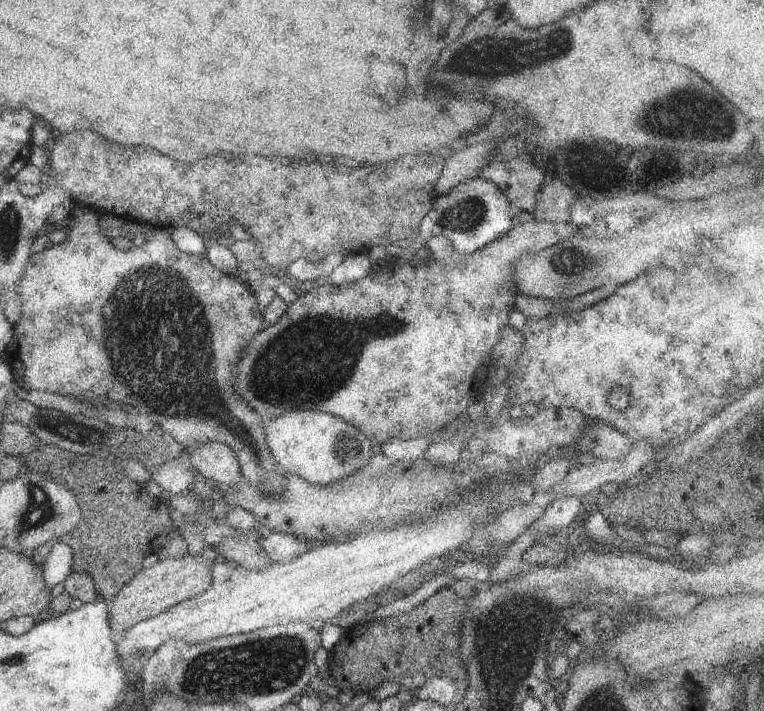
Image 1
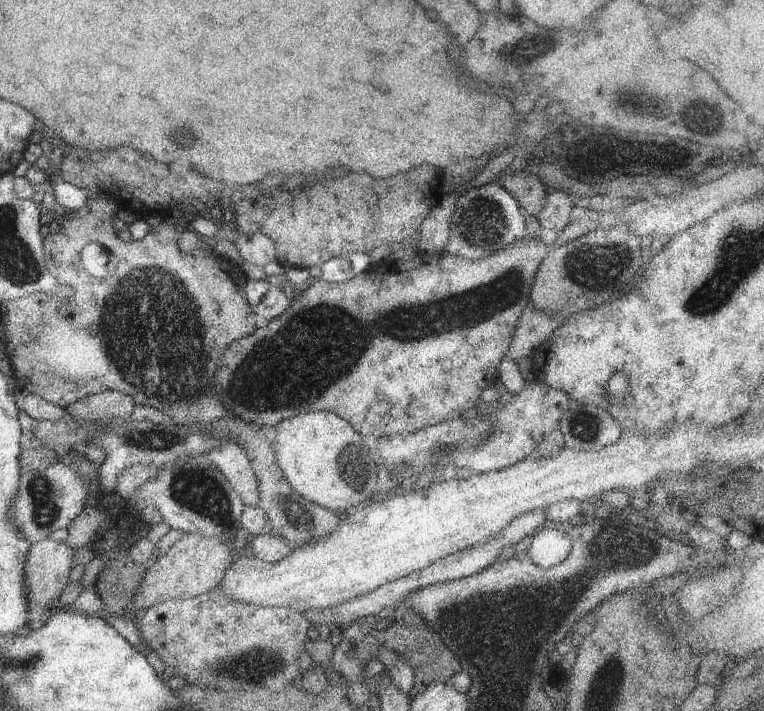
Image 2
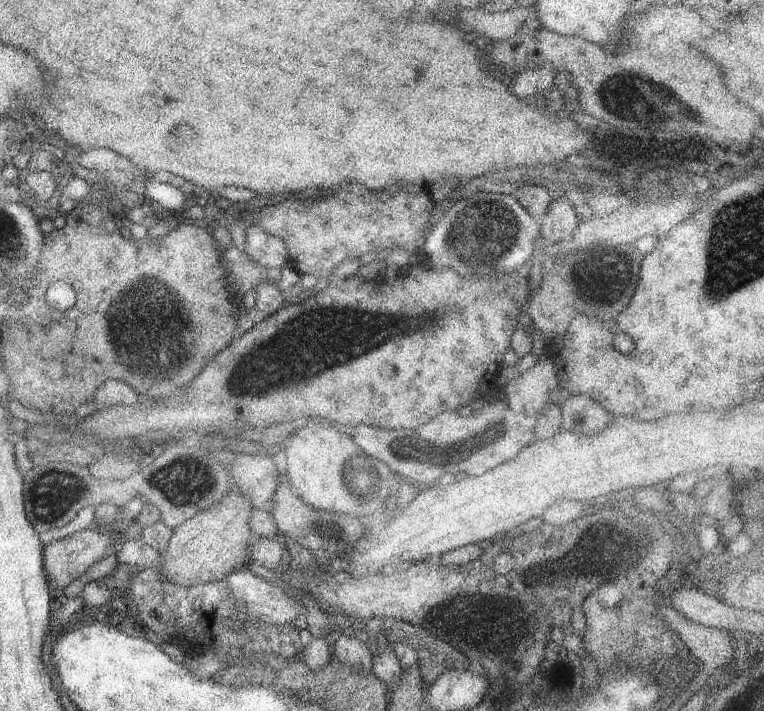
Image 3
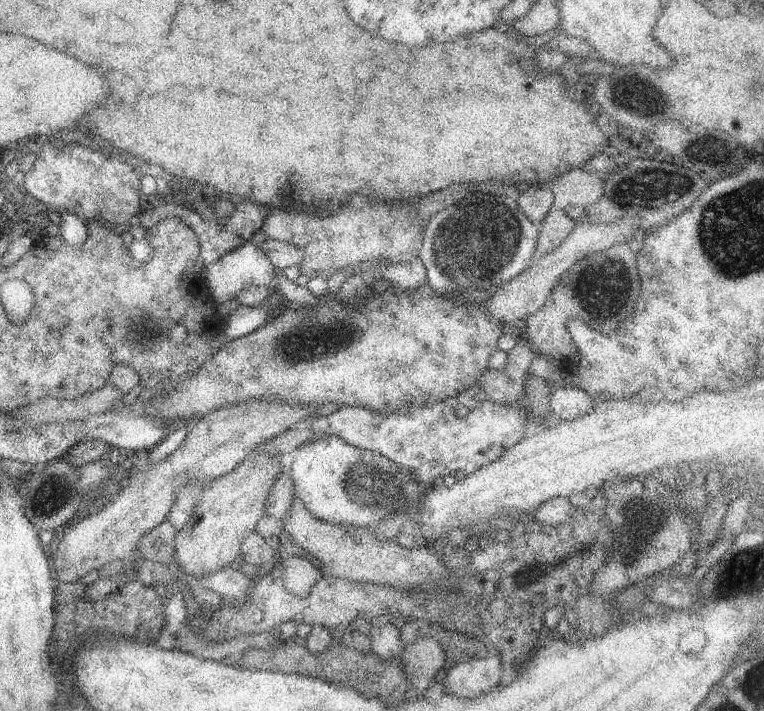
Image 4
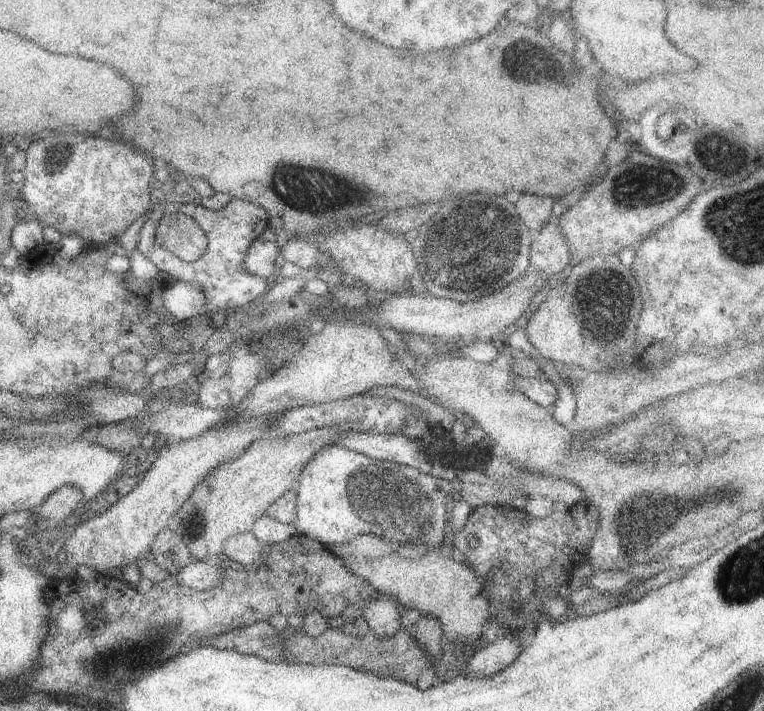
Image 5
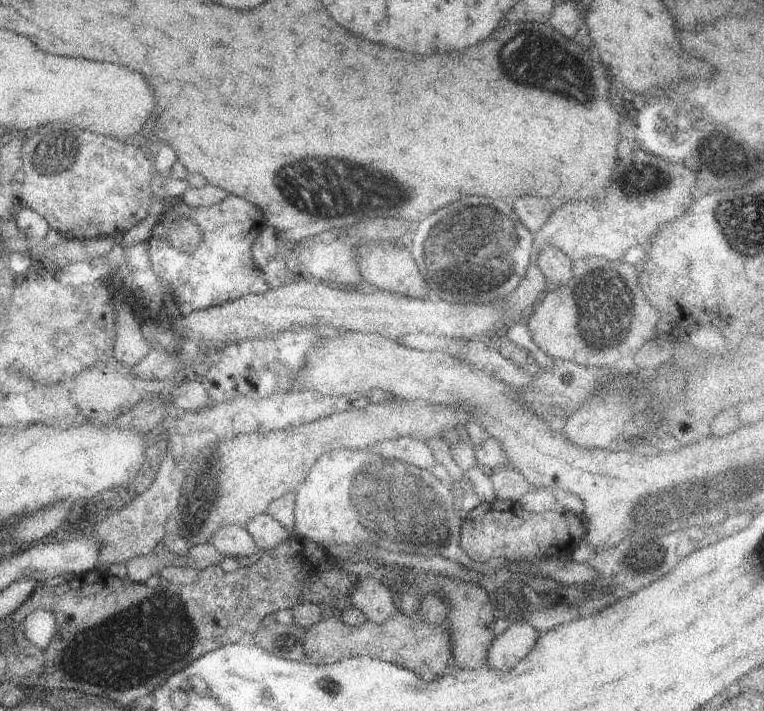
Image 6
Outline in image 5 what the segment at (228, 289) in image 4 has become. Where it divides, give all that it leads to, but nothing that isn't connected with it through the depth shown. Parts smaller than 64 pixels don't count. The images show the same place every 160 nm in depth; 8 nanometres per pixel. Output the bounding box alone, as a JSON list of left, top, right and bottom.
[244,227,283,282]

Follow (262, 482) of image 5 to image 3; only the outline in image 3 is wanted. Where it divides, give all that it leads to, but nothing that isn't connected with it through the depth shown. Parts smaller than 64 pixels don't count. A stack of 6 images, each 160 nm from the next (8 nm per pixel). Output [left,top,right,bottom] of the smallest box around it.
[162,486,255,586]

